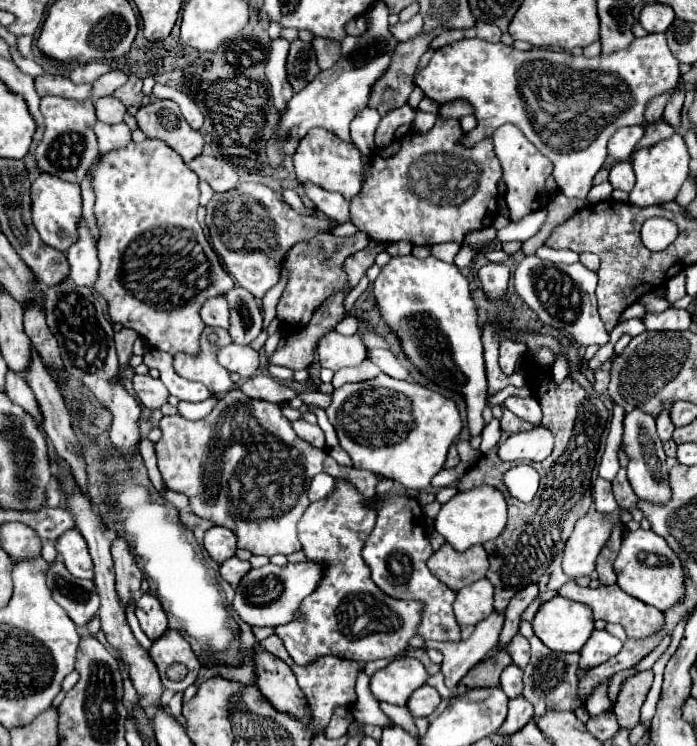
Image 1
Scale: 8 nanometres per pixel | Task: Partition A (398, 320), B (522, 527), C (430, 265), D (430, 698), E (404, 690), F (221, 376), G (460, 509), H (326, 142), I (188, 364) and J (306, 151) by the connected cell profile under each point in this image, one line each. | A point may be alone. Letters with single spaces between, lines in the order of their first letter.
A C
B
D
E
F I
G
H J

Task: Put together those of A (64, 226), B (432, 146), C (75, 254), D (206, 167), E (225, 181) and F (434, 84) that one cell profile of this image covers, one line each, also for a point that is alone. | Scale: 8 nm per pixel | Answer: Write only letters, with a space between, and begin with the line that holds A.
A
B
C
D E
F

